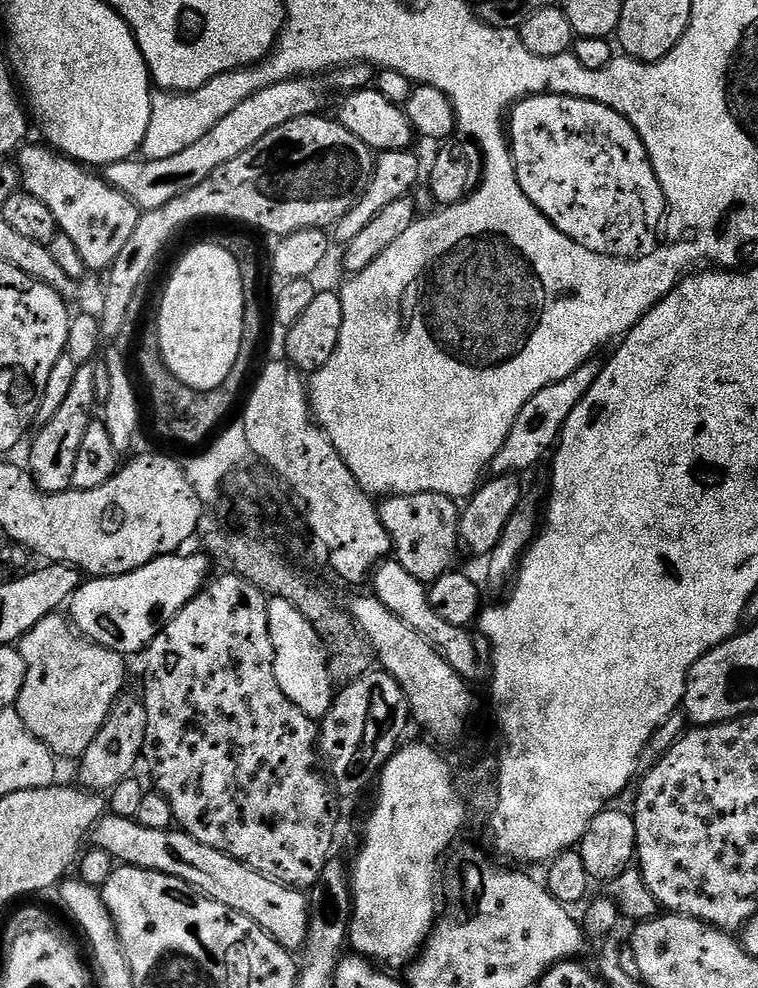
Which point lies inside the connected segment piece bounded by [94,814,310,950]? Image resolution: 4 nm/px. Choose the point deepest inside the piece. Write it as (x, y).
(282, 912)

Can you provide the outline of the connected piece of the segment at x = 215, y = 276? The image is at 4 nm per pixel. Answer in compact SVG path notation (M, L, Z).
M223 243L200 244L192 248L176 264L168 285L164 288L164 297L160 300L160 317L154 325L156 337L160 340L160 353L166 366L186 386L199 392L209 392L234 370L242 346L244 333L244 299L242 298L242 274L240 263L234 259Z

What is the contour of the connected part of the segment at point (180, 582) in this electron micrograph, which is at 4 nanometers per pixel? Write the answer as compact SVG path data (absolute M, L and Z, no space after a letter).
M207 555L159 556L146 566L121 576L88 578L70 597L71 623L81 636L121 654L143 653L152 640L209 583Z

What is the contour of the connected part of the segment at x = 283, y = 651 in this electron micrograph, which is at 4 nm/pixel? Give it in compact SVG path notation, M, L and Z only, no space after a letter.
M269 599L268 629L276 655L274 674L278 678L278 686L282 686L282 694L286 694L286 698L290 698L290 702L294 702L294 706L298 706L298 710L311 720L323 720L334 699L334 681L328 670L329 655L323 642L310 622L306 622L296 607L285 600Z

